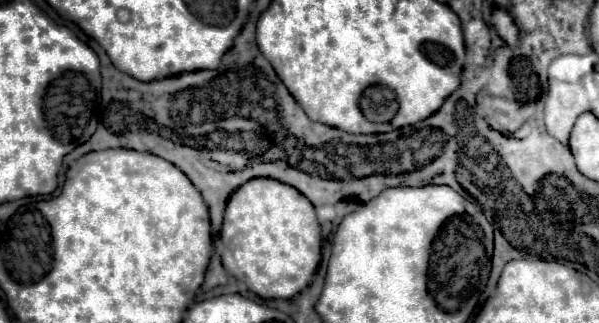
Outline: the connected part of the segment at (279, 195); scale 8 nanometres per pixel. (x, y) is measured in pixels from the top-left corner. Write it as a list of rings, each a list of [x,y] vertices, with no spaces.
[[[251,179],[231,195],[221,241],[225,271],[263,299],[291,299],[311,281],[321,261],[321,227],[311,201],[275,179]]]

